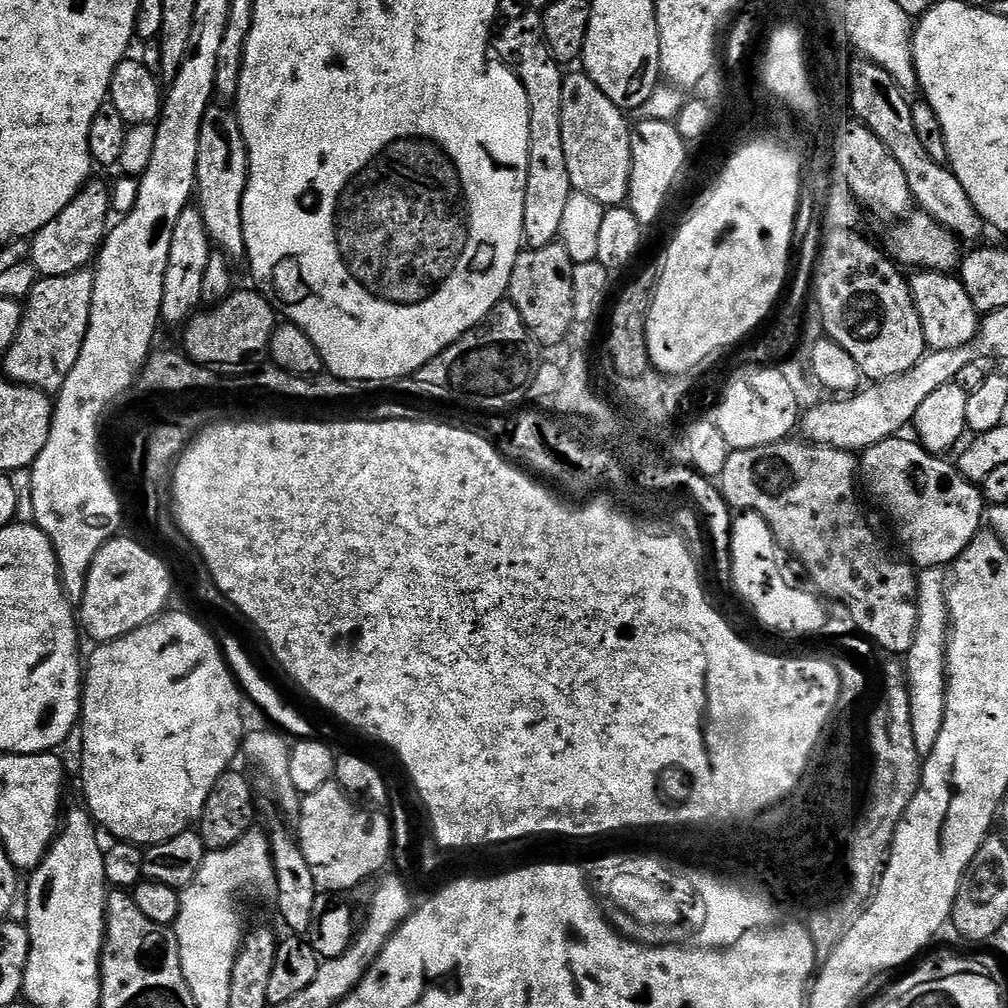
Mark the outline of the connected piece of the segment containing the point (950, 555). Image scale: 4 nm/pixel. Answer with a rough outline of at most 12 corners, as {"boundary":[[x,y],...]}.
{"boundary":[[912,440],[865,448],[862,484],[920,570],[959,560],[981,489]]}

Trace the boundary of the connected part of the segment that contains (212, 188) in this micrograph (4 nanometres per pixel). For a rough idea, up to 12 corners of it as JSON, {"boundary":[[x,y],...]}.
{"boundary":[[213,106],[198,138],[195,203],[208,238],[243,261],[248,147]]}

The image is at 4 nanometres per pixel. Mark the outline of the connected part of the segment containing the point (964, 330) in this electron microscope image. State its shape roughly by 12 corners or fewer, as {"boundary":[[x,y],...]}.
{"boundary":[[916,270],[912,297],[925,345],[973,343],[981,317],[963,282]]}

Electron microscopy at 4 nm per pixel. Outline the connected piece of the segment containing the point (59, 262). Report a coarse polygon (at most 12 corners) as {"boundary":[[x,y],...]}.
{"boundary":[[107,183],[85,184],[31,237],[41,277],[87,269],[110,231]]}

